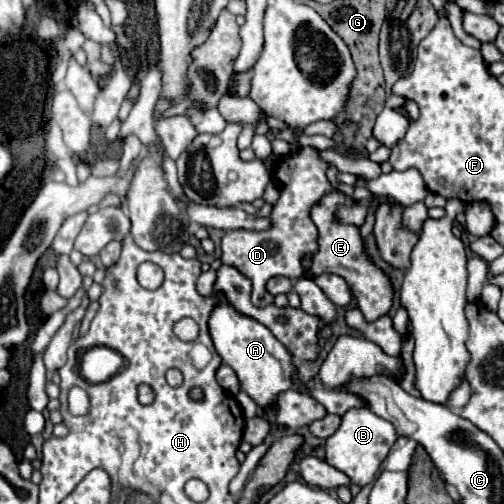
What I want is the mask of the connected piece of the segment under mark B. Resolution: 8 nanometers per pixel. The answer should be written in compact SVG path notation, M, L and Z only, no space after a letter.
M365 406L351 408L341 416L341 424L335 430L335 434L331 434L325 442L327 464L341 470L343 474L349 476L353 484L363 488L375 478L377 470L381 468L381 462L387 458L395 440L397 440L397 432L389 420L379 418Z

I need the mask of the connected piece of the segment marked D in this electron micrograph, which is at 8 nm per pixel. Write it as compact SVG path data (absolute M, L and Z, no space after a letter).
M301 146L291 154L277 158L271 166L273 180L279 184L279 200L273 204L269 214L271 226L267 230L229 230L221 240L221 262L237 268L243 276L253 282L251 302L259 308L273 304L273 296L265 290L265 284L273 276L301 278L303 276L303 258L315 254L317 244L317 226L313 224L309 212L311 208L335 188L327 180L329 162L319 158L319 150L313 146Z

